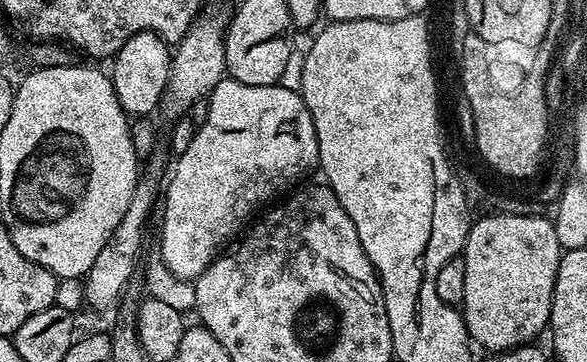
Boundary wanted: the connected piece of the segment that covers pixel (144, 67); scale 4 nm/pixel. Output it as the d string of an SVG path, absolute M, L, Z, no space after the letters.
M146 30L129 36L129 40L125 40L123 47L113 55L109 77L117 92L117 100L128 116L151 116L160 109L169 80L172 53L172 47L161 36Z

